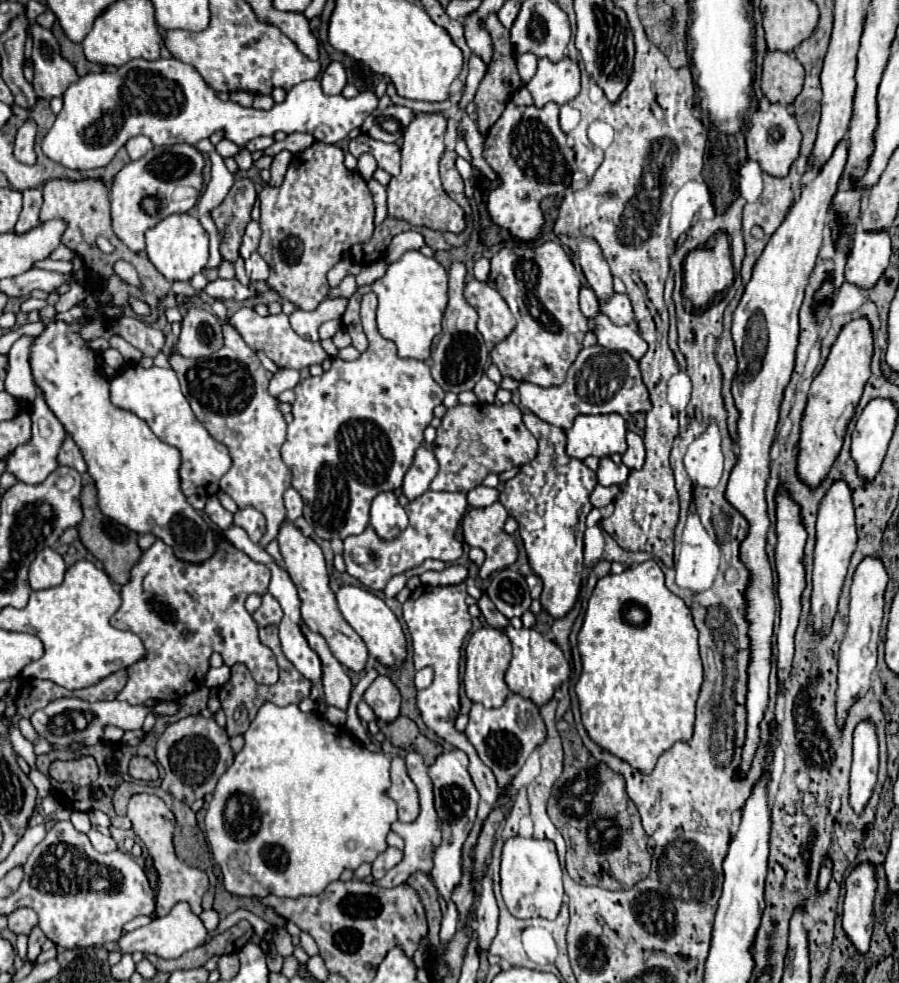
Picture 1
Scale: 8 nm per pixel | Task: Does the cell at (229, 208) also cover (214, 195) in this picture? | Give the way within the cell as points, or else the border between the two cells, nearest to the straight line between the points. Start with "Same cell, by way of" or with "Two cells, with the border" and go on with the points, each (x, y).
Two cells, with the border (222, 259), (220, 232), (211, 216), (211, 212), (225, 200), (236, 179)

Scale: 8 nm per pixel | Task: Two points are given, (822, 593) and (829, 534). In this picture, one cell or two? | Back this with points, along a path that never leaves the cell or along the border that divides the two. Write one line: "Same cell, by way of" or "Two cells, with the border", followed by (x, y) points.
Same cell, by way of (822, 554)

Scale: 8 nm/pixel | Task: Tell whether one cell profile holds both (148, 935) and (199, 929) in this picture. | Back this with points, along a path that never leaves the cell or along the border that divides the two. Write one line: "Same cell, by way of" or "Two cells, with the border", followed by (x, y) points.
Same cell, by way of (163, 941)

